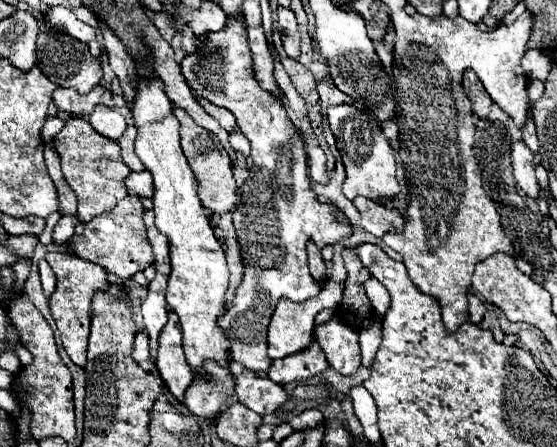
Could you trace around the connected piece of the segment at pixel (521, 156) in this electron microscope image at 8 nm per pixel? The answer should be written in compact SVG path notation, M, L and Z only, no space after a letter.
M517 140L511 148L511 162L513 162L513 176L519 188L527 192L527 196L535 198L539 196L539 184L535 178L535 164L533 164L533 152L527 148L523 140Z

